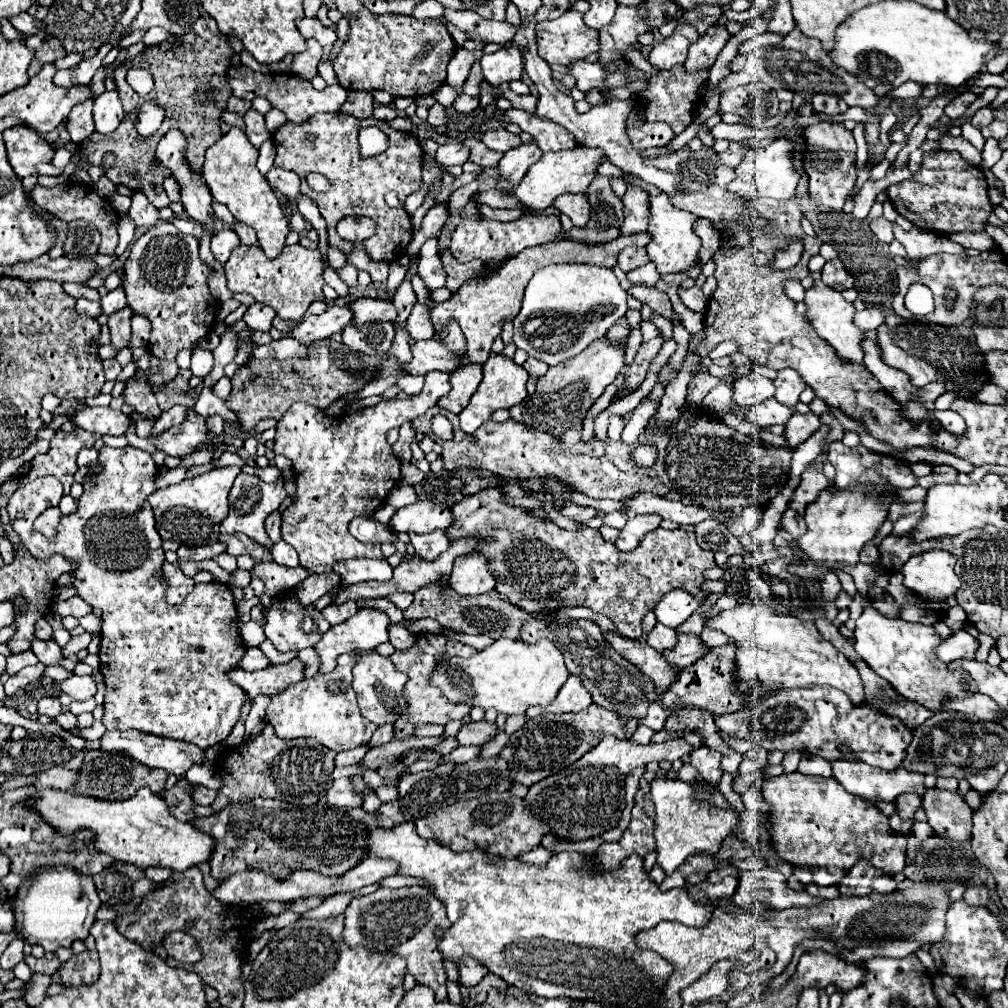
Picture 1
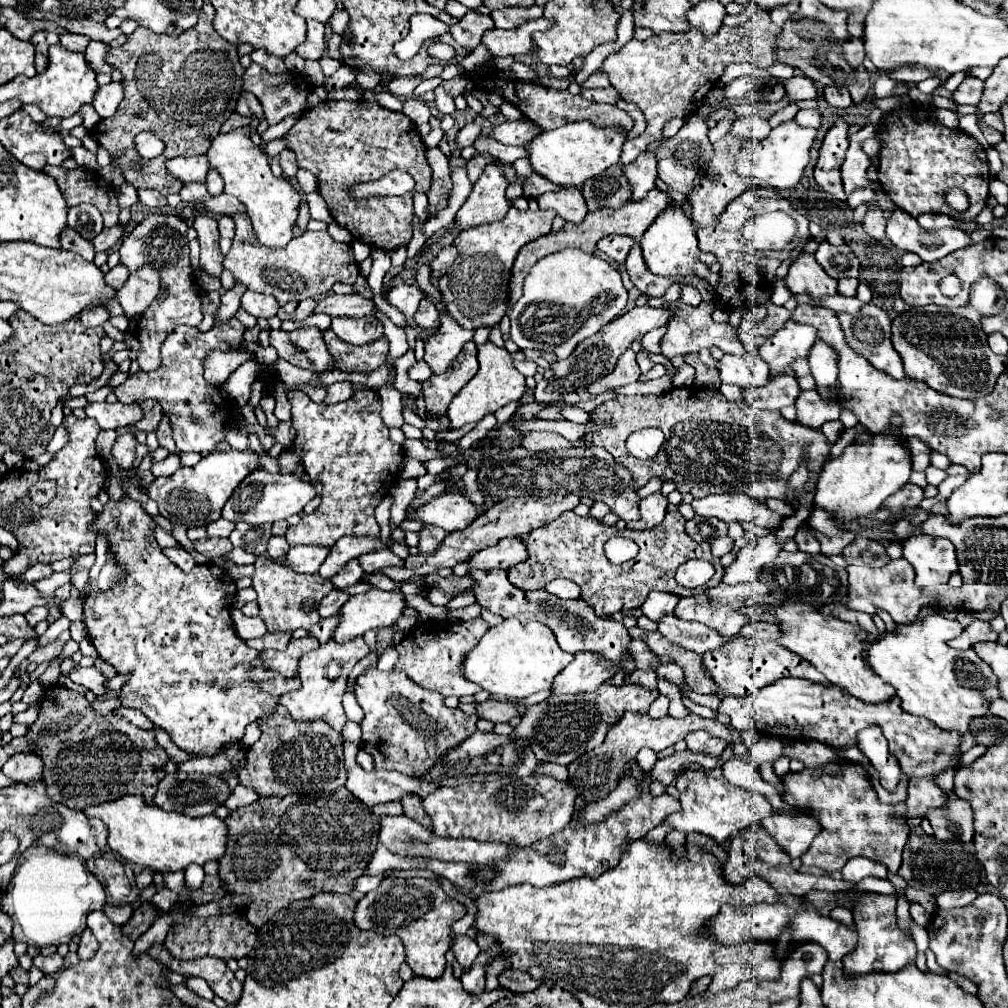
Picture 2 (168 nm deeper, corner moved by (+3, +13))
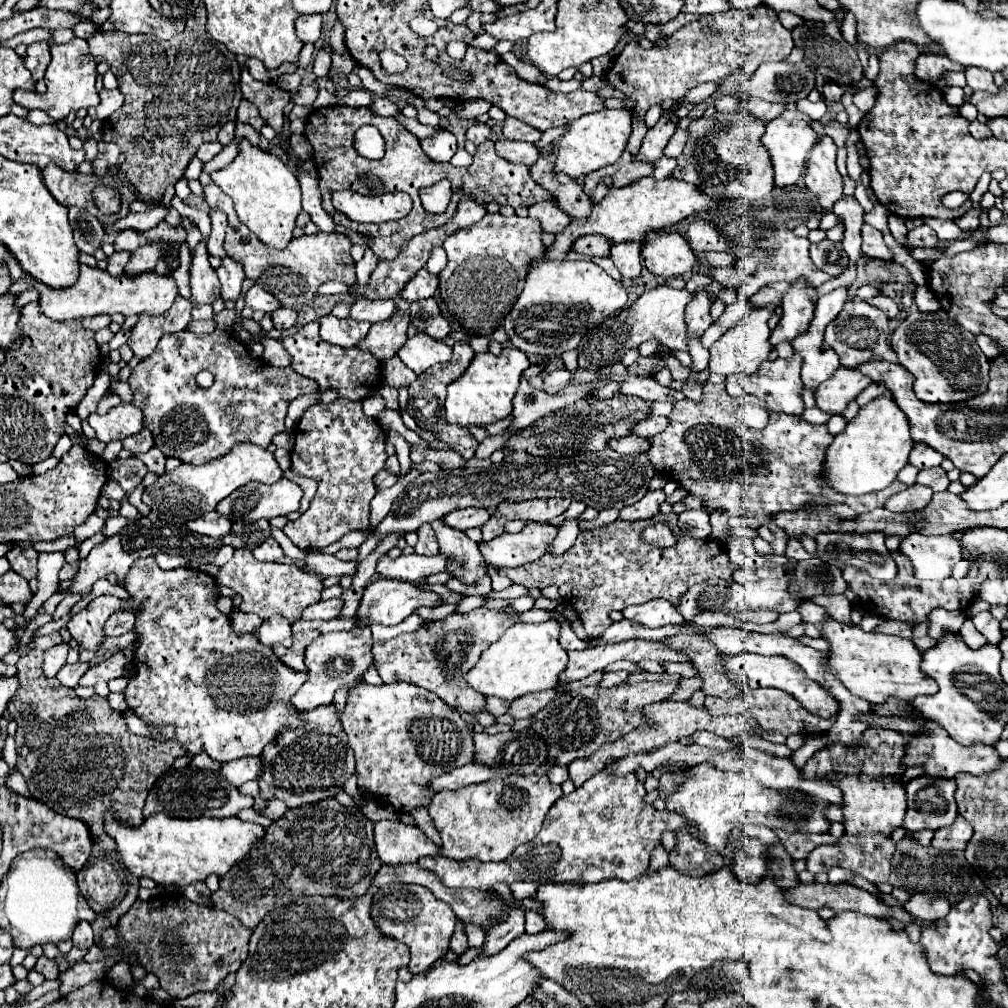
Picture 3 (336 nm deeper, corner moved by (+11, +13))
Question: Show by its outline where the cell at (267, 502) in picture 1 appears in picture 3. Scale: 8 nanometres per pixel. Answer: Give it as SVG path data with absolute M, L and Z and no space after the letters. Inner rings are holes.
M285 476L269 486L251 482L223 498L221 504L217 504L217 512L225 514L233 522L257 522L261 518L271 520L299 510L301 496L301 488Z

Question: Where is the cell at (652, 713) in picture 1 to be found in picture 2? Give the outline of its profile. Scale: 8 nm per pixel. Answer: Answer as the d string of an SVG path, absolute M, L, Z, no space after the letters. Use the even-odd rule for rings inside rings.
M635 670L633 674L627 674L625 682L637 684L637 686L643 686L643 688L649 686L649 690L657 690L657 676L653 672L647 672L647 670Z

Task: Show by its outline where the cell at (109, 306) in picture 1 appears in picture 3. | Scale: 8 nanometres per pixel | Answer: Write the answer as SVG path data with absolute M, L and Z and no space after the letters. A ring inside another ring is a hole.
M115 252L109 260L107 260L107 272L109 274L121 274L123 272L123 268L125 268L125 264L127 264L127 260L129 260L129 252Z

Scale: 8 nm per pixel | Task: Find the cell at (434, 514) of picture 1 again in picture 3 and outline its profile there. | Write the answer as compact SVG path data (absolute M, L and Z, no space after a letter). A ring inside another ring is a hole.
M461 508L461 510L455 510L455 512L447 514L443 520L447 522L447 526L453 526L457 530L467 530L467 528L483 526L489 518L491 518L489 510L483 510L483 508Z

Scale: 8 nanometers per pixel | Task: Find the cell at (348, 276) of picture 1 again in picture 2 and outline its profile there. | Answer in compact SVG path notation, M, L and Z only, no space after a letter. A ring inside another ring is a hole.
M247 214L235 216L235 238L229 254L223 260L223 268L227 268L235 280L249 290L275 296L281 306L305 298L319 298L327 294L335 282L355 284L359 276L359 268L351 256L351 246L335 242L327 230L303 232L301 236L295 236L285 248L275 250L261 246Z

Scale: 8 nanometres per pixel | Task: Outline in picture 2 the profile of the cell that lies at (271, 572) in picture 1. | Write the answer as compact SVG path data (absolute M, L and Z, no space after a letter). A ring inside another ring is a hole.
M295 546L287 552L285 566L289 566L291 570L297 570L301 574L313 574L319 570L319 566L327 558L327 554L329 554L329 550L325 550L323 546Z

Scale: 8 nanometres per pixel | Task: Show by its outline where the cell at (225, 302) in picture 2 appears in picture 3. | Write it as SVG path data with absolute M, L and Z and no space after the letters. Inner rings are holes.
M225 256L221 266L217 268L219 280L221 280L221 298L223 300L237 300L241 294L241 284L245 280L245 272L241 262Z

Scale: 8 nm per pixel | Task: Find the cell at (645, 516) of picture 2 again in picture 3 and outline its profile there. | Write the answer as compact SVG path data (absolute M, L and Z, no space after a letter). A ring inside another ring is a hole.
M651 490L647 492L639 502L635 502L633 506L625 506L619 512L621 520L647 520L653 518L655 514L659 514L659 506L665 502L665 492L663 490Z

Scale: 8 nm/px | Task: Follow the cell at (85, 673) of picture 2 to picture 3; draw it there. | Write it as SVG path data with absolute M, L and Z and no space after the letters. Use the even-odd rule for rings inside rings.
M117 652L115 656L111 656L109 660L93 666L87 670L87 674L79 680L81 686L95 686L97 680L113 680L113 678L121 678L125 670L125 654Z

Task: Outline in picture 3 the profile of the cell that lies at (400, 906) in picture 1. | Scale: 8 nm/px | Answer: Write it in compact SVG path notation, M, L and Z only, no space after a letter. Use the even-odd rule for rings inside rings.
M397 884L379 888L377 894L373 896L371 916L383 934L409 946L411 950L409 970L413 974L427 972L437 960L441 960L449 952L453 922L457 922L457 916L453 914L453 910L449 910L449 906L445 906L445 902L437 902L431 890L425 890L423 886L415 884Z

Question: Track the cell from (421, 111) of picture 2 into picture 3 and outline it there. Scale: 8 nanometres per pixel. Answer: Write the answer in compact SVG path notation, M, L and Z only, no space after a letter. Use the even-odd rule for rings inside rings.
M375 96L373 102L369 104L369 110L375 114L375 116L397 116L401 112L401 108L397 108L389 98L385 96Z

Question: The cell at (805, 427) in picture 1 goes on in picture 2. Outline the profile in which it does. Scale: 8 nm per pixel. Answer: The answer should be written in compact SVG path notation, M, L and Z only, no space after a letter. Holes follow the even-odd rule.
M817 390L801 392L801 396L795 402L795 408L797 408L797 422L809 428L821 428L825 422L837 420L841 412L839 402L833 408L827 406Z

